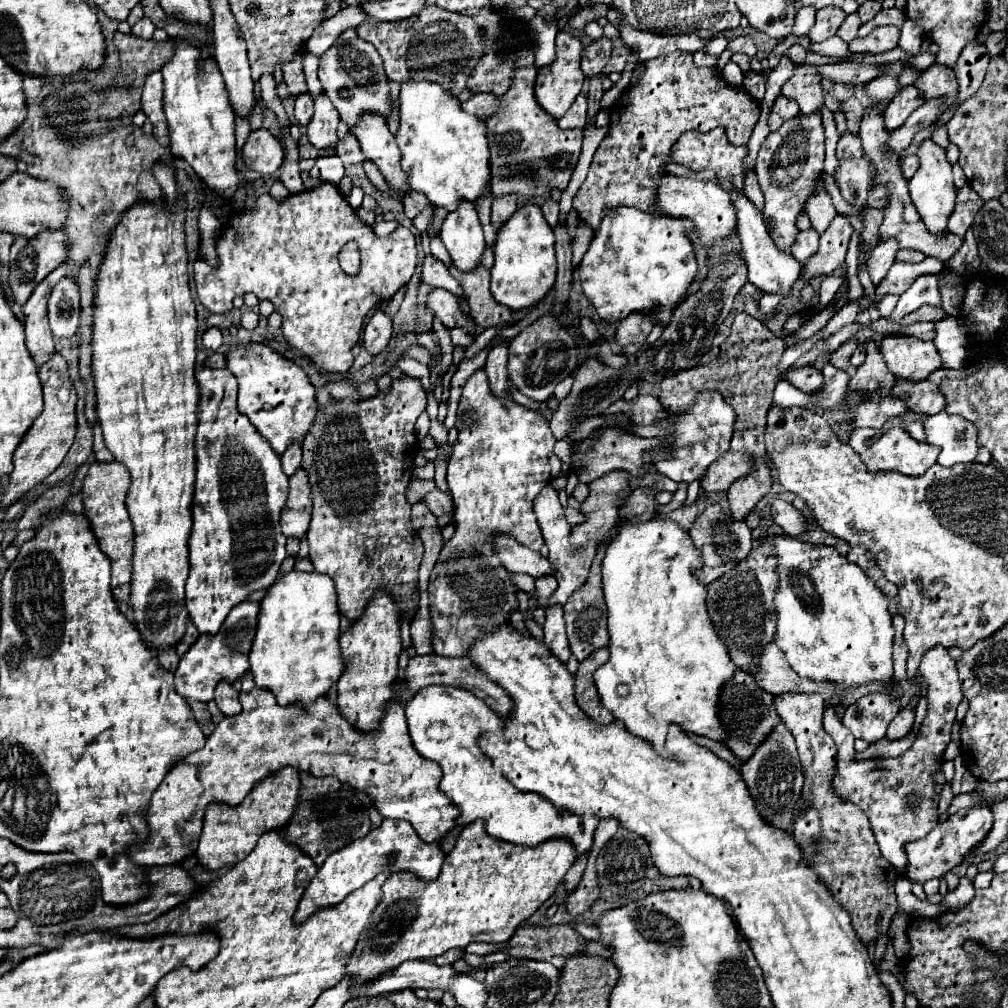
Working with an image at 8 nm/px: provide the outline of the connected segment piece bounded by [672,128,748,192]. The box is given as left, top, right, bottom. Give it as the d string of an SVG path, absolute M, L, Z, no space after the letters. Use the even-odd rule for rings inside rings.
M714 128L710 132L698 132L690 130L680 136L676 146L672 148L672 156L678 164L684 164L692 170L714 170L718 174L718 180L726 184L726 190L740 190L744 192L744 176L748 172L748 166L744 164L744 158L748 156L748 146L732 146L726 138L724 128Z

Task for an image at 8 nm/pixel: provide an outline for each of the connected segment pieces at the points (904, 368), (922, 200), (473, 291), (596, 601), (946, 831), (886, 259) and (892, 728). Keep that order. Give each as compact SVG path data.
M886 336L880 352L898 380L920 382L942 368L942 358L934 342L924 342L914 336Z
M932 140L922 142L922 146L918 150L918 158L920 158L920 168L914 174L914 178L908 180L912 202L922 218L922 222L928 226L928 230L932 230L932 234L946 234L948 232L946 224L954 210L956 192L958 192L954 186L954 178L952 178L952 164L946 160L944 150L938 144L934 144Z
M450 266L450 274L462 284L464 292L468 294L470 314L480 328L498 326L500 316L502 316L502 324L514 320L514 312L500 306L492 298L490 272L484 266L478 266L476 270L470 270L470 272L462 272L462 270L456 270L454 266Z
M604 550L596 552L588 580L584 582L584 586L580 586L580 590L576 590L572 594L572 598L564 606L564 620L566 620L570 650L578 662L588 658L588 654L592 654L592 650L608 646L608 630L606 630L608 628L608 624L606 624L608 610L604 610L604 596L602 596L604 590L600 586L600 558L604 558Z
M972 806L958 810L948 820L938 824L926 838L910 842L908 844L908 864L904 868L904 876L910 882L928 882L932 878L942 878L948 874L954 866L962 864L962 860L976 848L980 842L988 836L988 830L992 828L992 810L990 806Z
M892 238L892 240L888 240L888 242L882 242L882 244L872 252L872 256L868 258L868 272L870 272L870 278L872 278L874 286L878 286L878 284L884 280L884 276L886 276L888 270L890 270L890 266L896 262L898 250L900 250L900 244L896 244L894 238Z
M914 696L914 698L910 700L910 704L908 704L906 708L902 708L902 710L896 714L896 718L890 722L888 734L886 734L888 740L904 738L904 736L912 730L912 726L914 726L914 710L916 710L916 706L918 706L918 698L920 698L920 696Z

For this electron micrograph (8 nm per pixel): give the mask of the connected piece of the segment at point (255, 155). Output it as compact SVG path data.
M264 128L250 132L242 152L244 152L246 166L260 174L274 174L284 162L284 148L280 140L276 140Z

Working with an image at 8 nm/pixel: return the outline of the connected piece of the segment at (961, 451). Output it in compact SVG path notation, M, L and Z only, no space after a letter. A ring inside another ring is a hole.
M938 412L924 420L928 444L940 446L942 452L938 456L938 462L942 466L952 466L958 462L972 462L978 452L978 430L972 426L972 422L948 416L946 412Z

